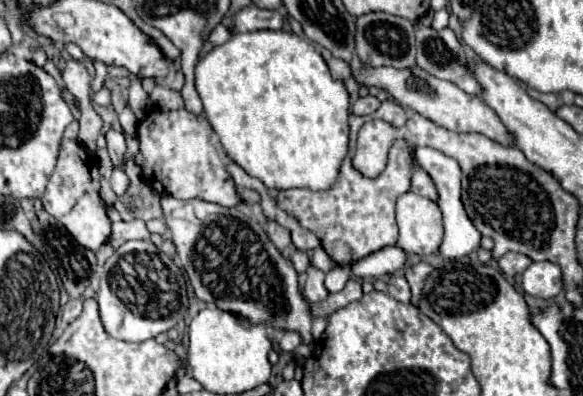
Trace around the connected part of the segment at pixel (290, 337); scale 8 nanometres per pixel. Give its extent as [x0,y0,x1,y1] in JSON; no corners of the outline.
[279,332,301,354]

